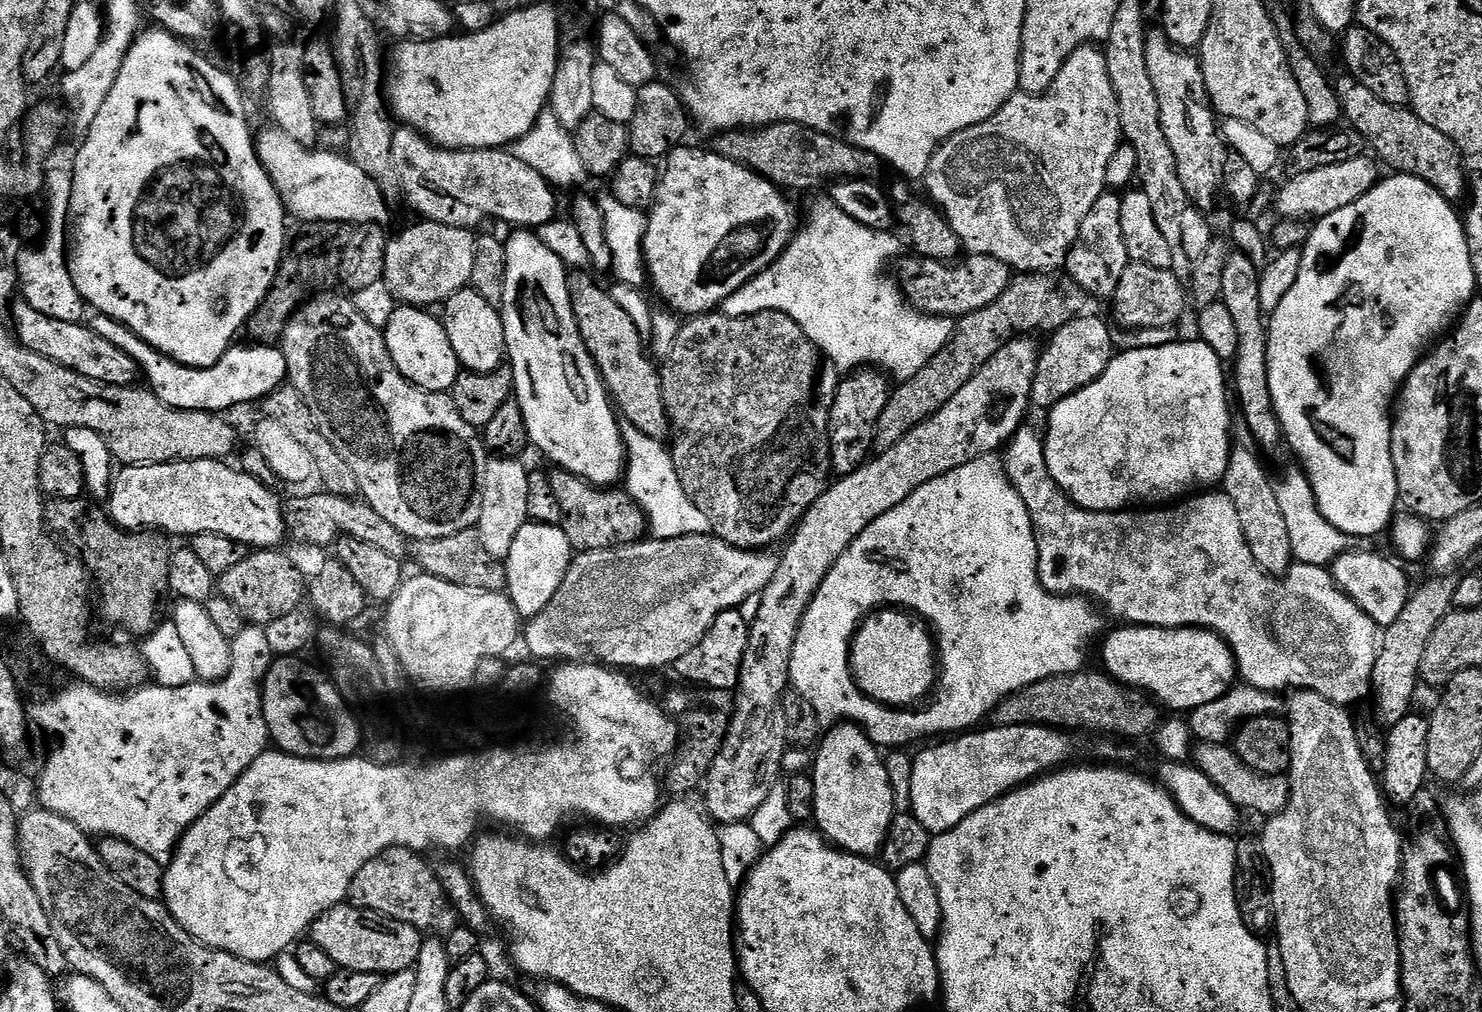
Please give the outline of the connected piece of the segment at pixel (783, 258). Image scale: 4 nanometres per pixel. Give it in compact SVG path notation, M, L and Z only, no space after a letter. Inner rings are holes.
M830 198L820 200L808 212L808 225L801 227L799 231L793 235L792 240L788 243L784 253L777 258L774 263L768 265L759 276L754 277L749 284L744 284L734 294L730 294L730 298L726 298L722 305L723 315L726 316L753 316L759 312L781 312L790 318L794 318L794 322L798 322L798 326L802 326L802 330L806 334L806 338L810 338L810 342L814 342L814 346L824 353L825 357L831 363L835 364L841 373L848 374L853 370L859 370L865 366L871 366L877 370L883 370L889 377L895 378L897 381L903 382L914 378L914 374L918 374L918 370L922 370L922 366L926 366L930 362L930 358L934 358L934 354L938 354L942 350L942 346L949 340L954 331L954 324L949 317L946 316L929 316L926 312L920 312L908 303L901 285L895 279L892 280L888 276L884 276L884 267L887 266L888 260L892 260L900 252L900 240L896 236L892 236L891 231L875 232L873 228L862 226L858 222L854 222L854 218L850 218L850 214L842 214L842 210L838 210L838 206Z

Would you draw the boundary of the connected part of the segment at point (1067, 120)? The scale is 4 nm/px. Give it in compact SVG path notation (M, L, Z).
M1085 46L1074 50L1070 58L1062 66L1058 78L1049 91L1043 94L1017 94L1011 96L986 122L978 126L970 126L958 134L954 134L940 146L934 154L934 158L928 167L928 173L922 178L922 184L928 187L927 195L931 203L942 213L948 225L958 234L960 243L965 253L974 256L990 256L1006 262L1008 267L1020 274L1029 272L1055 272L1065 267L1068 259L1068 251L1074 246L1074 242L1080 233L1082 222L1086 214L1098 202L1098 198L1106 190L1106 166L1110 166L1110 158L1118 151L1122 143L1120 131L1120 110L1118 98L1114 94L1114 86L1110 82L1110 70L1106 68L1106 58L1103 51L1096 46Z

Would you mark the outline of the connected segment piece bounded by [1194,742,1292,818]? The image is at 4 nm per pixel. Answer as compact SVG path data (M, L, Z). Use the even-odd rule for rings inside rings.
M1197 743L1194 748L1194 762L1202 770L1202 774L1206 774L1206 778L1210 778L1210 782L1214 782L1214 786L1218 786L1218 790L1222 790L1222 794L1226 794L1226 798L1230 798L1230 802L1234 802L1245 813L1257 812L1263 818L1280 816L1290 802L1292 782L1287 775L1267 776L1256 772L1246 766L1235 747L1227 743Z

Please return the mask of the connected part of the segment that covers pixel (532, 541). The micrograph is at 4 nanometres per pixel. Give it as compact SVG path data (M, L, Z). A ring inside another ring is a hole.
M531 521L518 530L510 554L505 559L507 595L519 617L529 620L537 616L553 600L572 564L574 549L561 525L539 524Z

